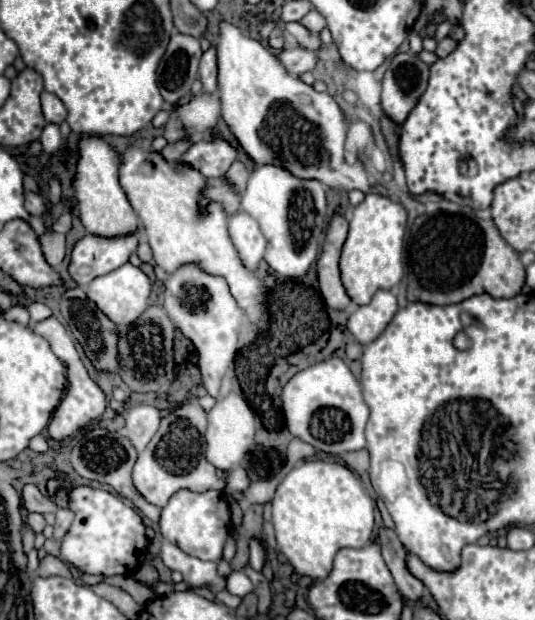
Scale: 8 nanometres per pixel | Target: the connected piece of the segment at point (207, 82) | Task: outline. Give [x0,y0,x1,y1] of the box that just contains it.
[198,45,218,95]

